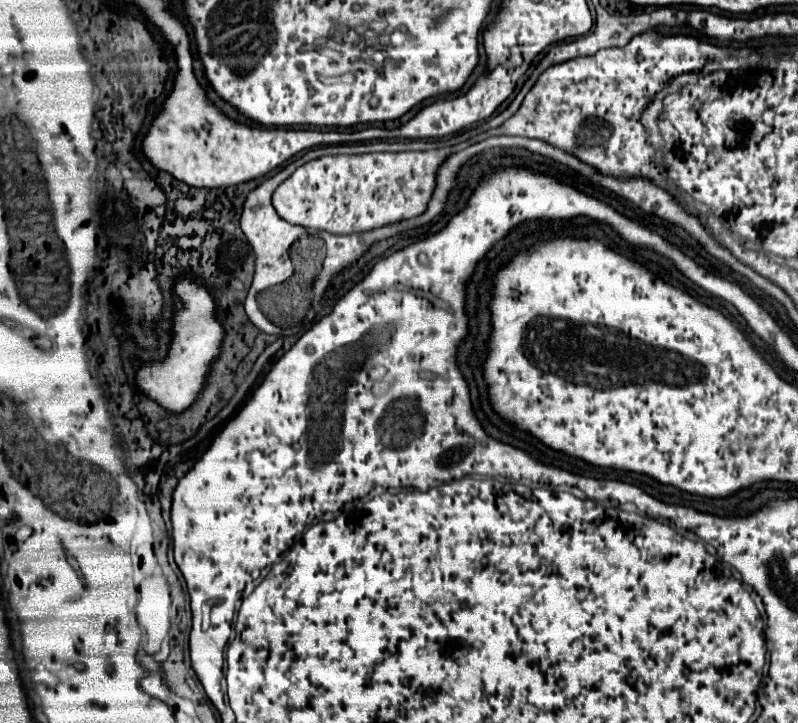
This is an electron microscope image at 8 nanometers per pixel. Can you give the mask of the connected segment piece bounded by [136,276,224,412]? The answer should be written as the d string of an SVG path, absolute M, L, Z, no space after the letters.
M186 276L174 286L174 340L164 362L138 366L136 380L142 392L164 406L168 412L186 410L202 392L210 362L220 354L220 342L224 338L224 328L216 320L214 296L198 280Z

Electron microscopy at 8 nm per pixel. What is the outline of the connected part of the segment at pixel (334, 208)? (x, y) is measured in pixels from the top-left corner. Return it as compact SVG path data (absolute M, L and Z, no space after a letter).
M456 148L428 152L378 152L322 156L302 164L272 196L276 212L290 224L332 234L366 232L384 224L414 218L426 210L436 184L436 170Z

